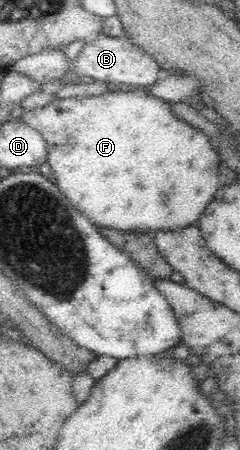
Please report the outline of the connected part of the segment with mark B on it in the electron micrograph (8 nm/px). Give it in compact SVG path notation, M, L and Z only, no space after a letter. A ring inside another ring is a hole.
M100 34L97 39L86 41L78 57L72 61L73 72L85 81L100 81L108 86L120 85L123 88L148 88L155 85L162 75L158 63L140 47L134 45L128 37L108 37Z

